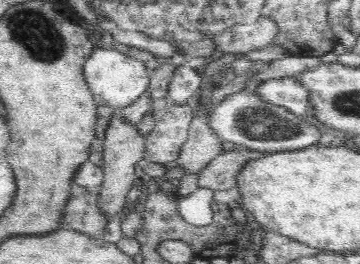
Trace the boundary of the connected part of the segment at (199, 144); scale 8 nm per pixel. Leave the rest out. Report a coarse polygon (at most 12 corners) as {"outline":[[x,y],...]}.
{"outline":[[197,94],[188,138],[176,160],[200,174],[224,152],[207,122],[211,110]]}

